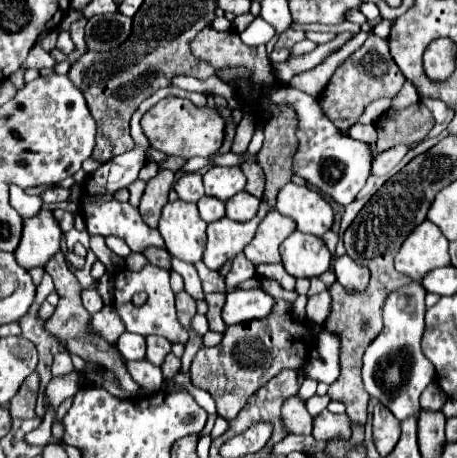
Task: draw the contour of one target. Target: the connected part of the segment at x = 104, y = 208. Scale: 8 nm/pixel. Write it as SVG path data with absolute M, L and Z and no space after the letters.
M167 86L167 88L161 88L157 90L151 98L147 98L143 104L141 104L138 109L134 112L130 120L130 134L133 142L135 142L135 147L125 154L119 154L119 156L113 156L111 160L103 162L95 172L87 174L87 178L83 180L81 188L83 188L83 194L79 198L79 206L81 206L81 216L85 218L85 226L87 226L87 232L89 236L119 236L127 242L127 246L133 250L133 252L143 252L145 248L149 246L159 246L163 248L163 238L159 234L159 230L153 230L149 228L141 216L139 216L139 210L131 204L121 204L113 198L113 194L119 190L119 188L127 188L133 180L137 180L137 174L139 170L145 166L147 162L147 150L149 150L149 138L145 136L143 132L140 120L143 118L143 114L155 104L159 102L161 98L167 98L167 96L181 96L181 98L187 98L191 100L195 106L205 106L207 100L205 100L205 94L201 92L187 92L187 90L179 90L179 88L173 88L173 86Z

